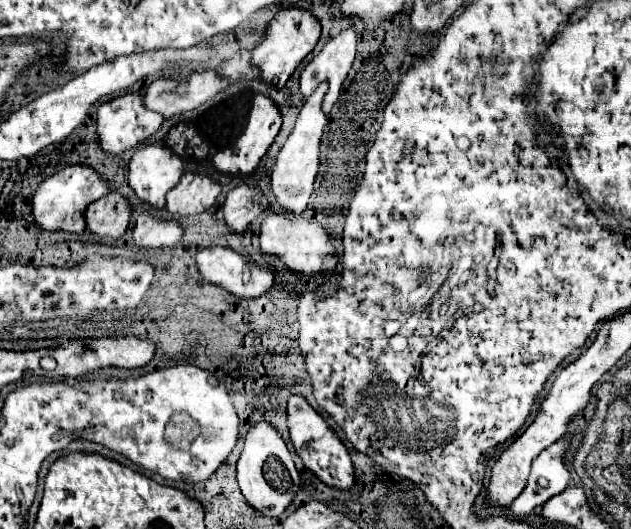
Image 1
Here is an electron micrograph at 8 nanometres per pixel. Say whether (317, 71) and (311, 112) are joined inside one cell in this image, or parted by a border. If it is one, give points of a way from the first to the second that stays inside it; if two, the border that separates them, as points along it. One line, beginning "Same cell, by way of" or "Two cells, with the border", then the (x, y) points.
Two cells, with the border (305, 99), (309, 99), (322, 83), (326, 83), (327, 89), (322, 101), (322, 111), (328, 115)

